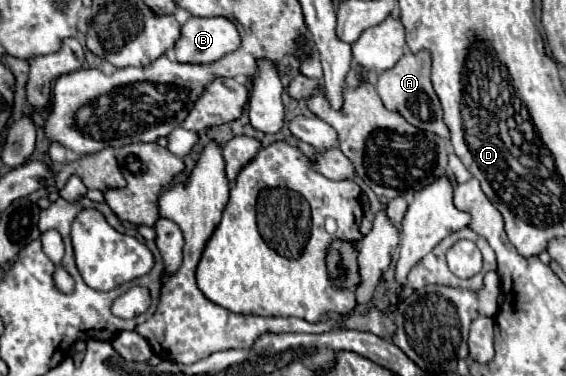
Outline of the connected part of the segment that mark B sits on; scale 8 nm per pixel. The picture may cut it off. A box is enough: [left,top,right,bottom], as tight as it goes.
[175,17,241,65]

